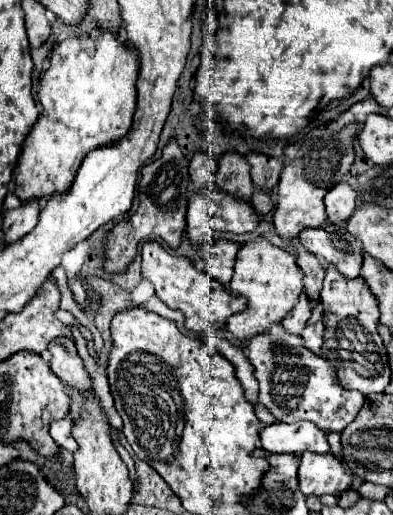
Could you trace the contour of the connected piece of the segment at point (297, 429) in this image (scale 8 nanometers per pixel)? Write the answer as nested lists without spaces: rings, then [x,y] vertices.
[[[274,422],[270,426],[264,426],[260,430],[262,448],[268,452],[292,452],[302,454],[304,450],[310,452],[328,452],[328,440],[326,434],[310,422],[294,422],[294,424],[282,424]]]

